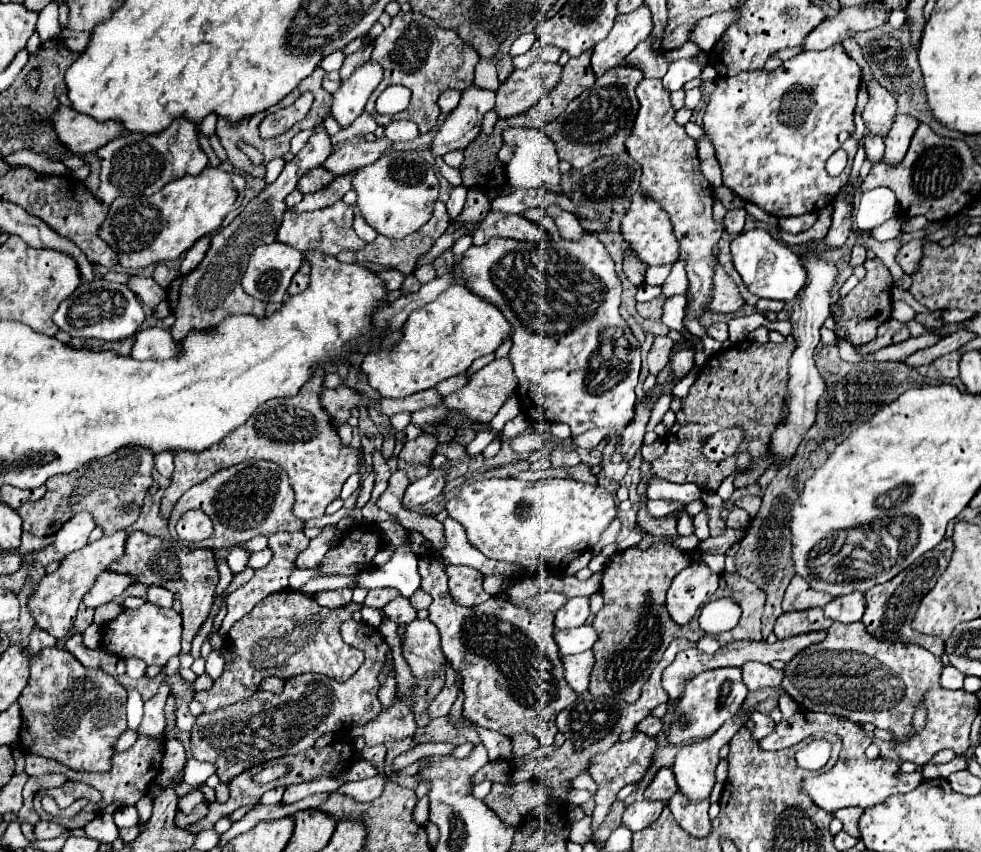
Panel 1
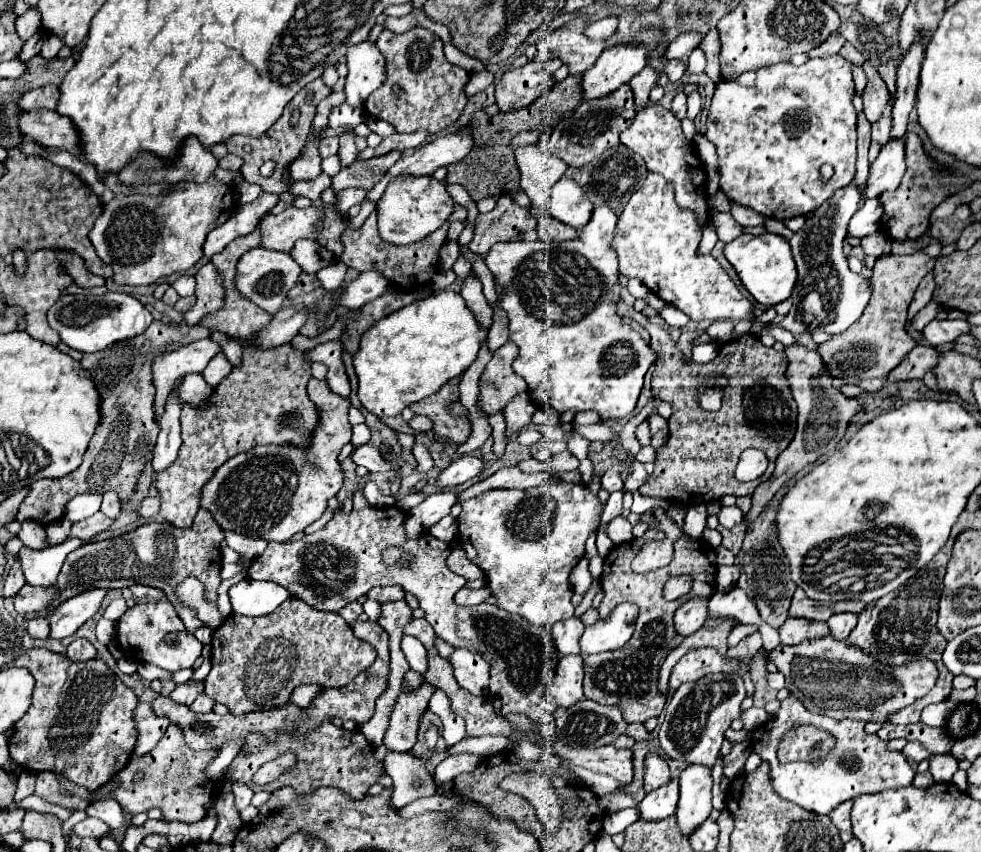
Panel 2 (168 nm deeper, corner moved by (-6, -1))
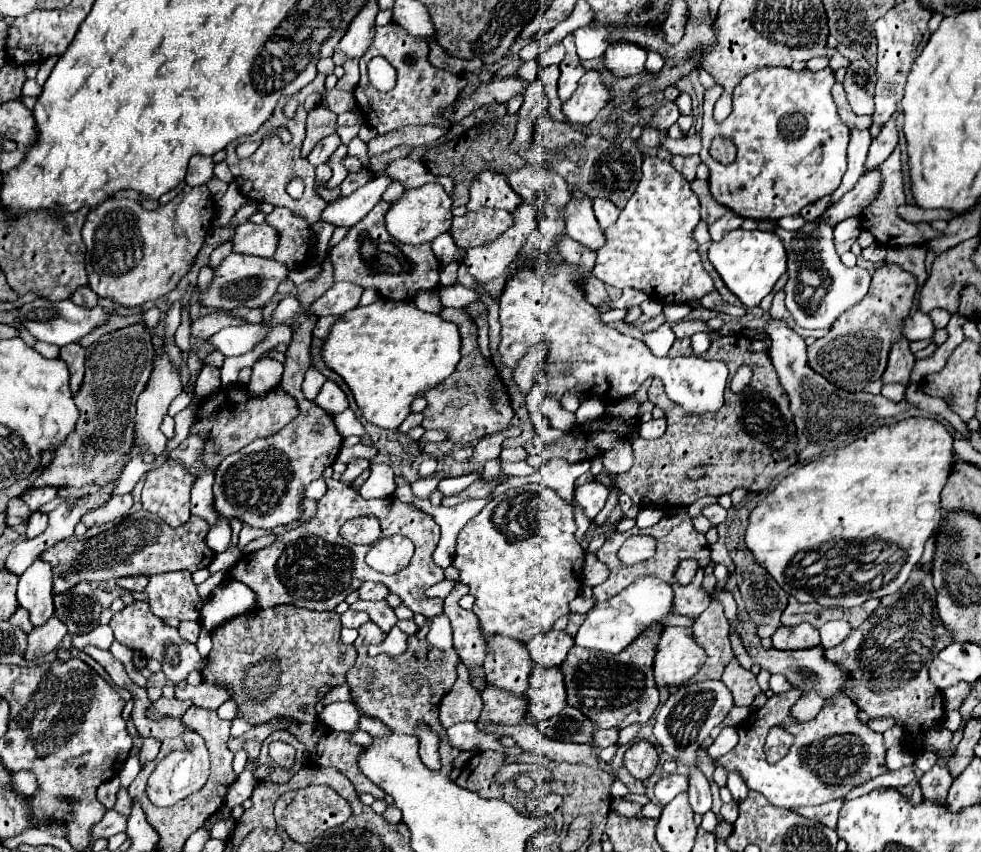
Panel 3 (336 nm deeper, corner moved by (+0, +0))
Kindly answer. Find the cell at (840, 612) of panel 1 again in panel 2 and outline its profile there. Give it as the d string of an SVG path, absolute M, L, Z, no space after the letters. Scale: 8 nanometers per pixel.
M849 612L835 614L835 616L831 616L827 620L827 626L829 626L831 636L835 640L845 640L851 634L851 630L853 630L855 624L857 624L857 616L855 614L849 614Z

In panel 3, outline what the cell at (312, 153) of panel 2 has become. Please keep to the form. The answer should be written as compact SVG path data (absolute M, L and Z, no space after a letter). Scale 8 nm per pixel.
M321 105L311 109L309 117L307 117L307 135L305 135L305 141L303 141L303 147L301 147L305 157L313 151L317 141L335 133L335 129L337 129L337 115L333 111L323 109Z

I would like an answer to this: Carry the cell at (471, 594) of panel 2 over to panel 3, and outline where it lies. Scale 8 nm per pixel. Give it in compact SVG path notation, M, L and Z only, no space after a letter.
M457 583L457 587L445 597L445 615L451 621L455 651L459 659L471 669L471 675L475 677L473 685L483 691L485 689L485 673L483 673L485 641L479 633L479 621L475 619L475 613L459 607L461 597L467 593L469 593L467 585Z

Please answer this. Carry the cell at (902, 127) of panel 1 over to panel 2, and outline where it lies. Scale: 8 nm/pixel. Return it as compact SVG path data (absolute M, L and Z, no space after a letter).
M887 142L877 160L869 166L869 176L865 182L863 198L879 198L887 190L897 190L901 182L901 174L905 174L905 146L901 142Z

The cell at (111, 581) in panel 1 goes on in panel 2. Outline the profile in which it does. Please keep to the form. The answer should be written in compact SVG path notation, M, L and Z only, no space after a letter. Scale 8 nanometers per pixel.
M97 588L97 590L81 592L79 596L63 602L49 618L49 626L51 626L49 638L63 640L73 636L99 610L99 604L105 598L105 594L107 590Z

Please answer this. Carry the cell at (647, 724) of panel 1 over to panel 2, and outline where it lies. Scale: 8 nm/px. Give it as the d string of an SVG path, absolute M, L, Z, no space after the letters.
M629 724L627 730L625 730L625 734L631 736L633 740L637 740L637 742L641 742L641 740L645 740L649 736L649 732L645 730L643 724Z

